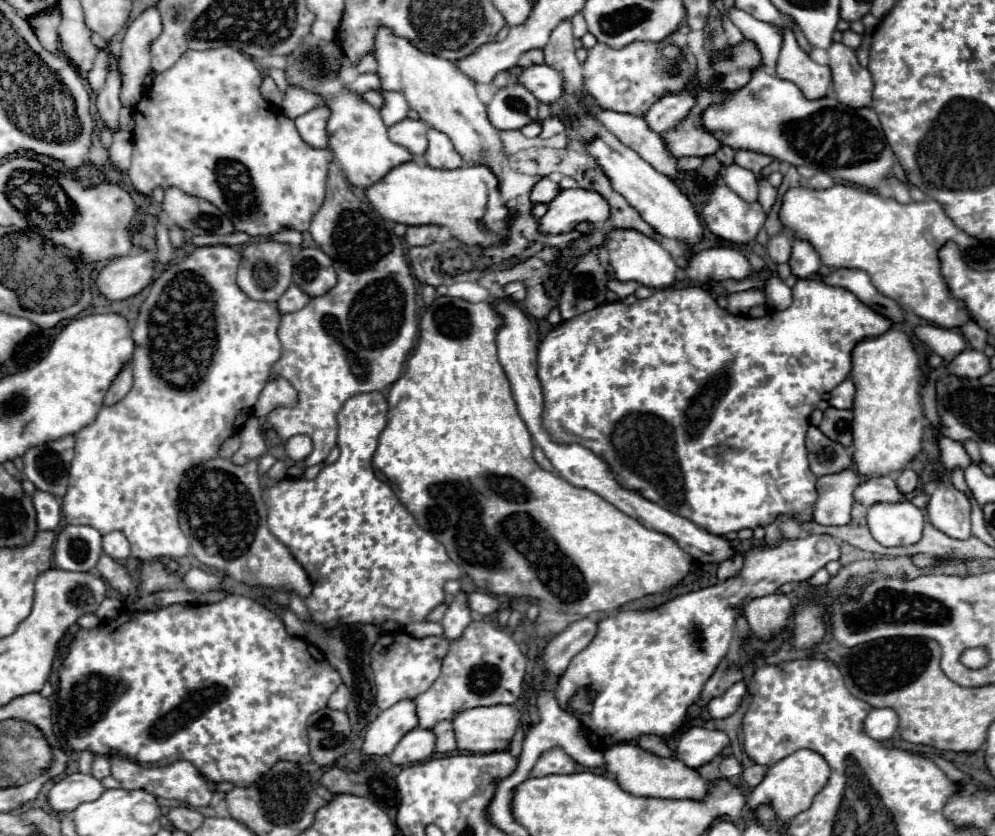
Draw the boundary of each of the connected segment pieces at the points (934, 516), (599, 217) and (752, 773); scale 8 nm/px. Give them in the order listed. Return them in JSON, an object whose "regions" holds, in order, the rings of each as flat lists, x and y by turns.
{"regions":[[[940,482,928,504,928,520,950,538,970,538,970,502,950,482]],[[562,190,550,204,546,216,540,220,540,230,546,234,572,232,580,222,606,222,610,206,602,194,594,190]],[[752,764,752,766,744,768,744,772,742,772,742,778,746,780,746,784,748,784,750,788,754,788,758,782,762,782,764,774,766,774,766,766,760,766,760,764]]]}

